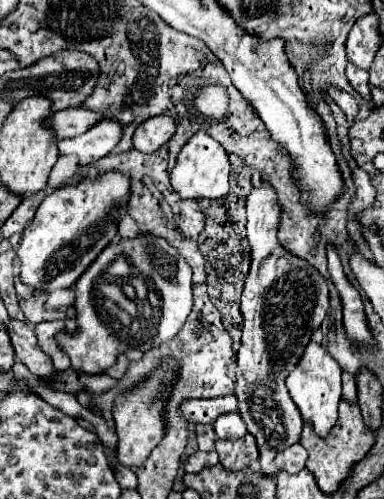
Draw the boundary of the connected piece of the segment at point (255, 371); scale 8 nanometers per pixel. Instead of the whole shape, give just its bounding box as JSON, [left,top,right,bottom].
[236,184,328,476]

